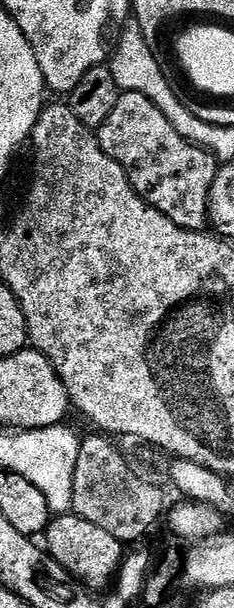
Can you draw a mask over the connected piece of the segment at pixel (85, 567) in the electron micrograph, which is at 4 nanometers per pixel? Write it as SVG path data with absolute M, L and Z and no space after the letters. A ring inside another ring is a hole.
M72 512L54 517L43 535L44 549L71 575L81 580L86 589L98 592L114 581L125 556L124 545L103 532L96 524Z

